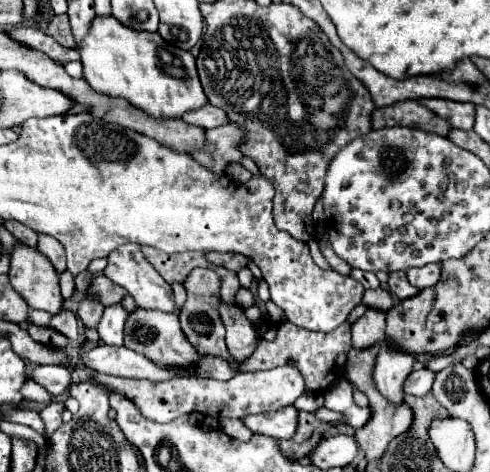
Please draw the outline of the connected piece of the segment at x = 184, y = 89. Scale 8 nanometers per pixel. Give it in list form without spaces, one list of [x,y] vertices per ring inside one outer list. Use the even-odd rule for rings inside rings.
[[[97,16],[79,52],[83,76],[95,90],[107,96],[127,98],[127,102],[153,118],[181,118],[185,112],[199,110],[207,104],[193,54],[171,46],[157,32],[137,32],[119,24],[113,16]]]

